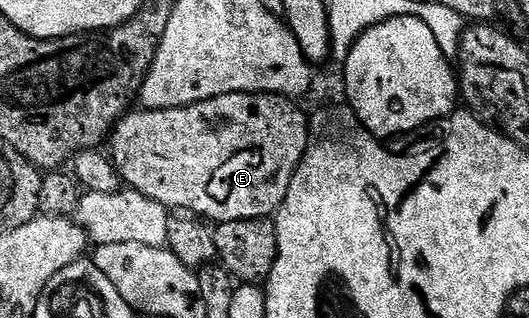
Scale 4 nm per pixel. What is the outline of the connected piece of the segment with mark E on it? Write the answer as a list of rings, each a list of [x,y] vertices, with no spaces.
[[[227,94],[226,96],[214,96],[210,100],[195,102],[192,106],[179,106],[169,110],[136,108],[117,121],[110,135],[110,143],[112,142],[110,161],[119,174],[121,183],[127,189],[134,190],[136,193],[149,198],[169,212],[201,214],[201,216],[196,216],[201,219],[209,218],[212,224],[233,222],[234,220],[254,220],[255,218],[268,220],[275,215],[284,202],[286,192],[290,188],[290,180],[294,176],[298,164],[304,158],[304,153],[308,147],[308,118],[296,106],[299,105],[293,104],[287,98],[281,98],[279,94]]]

